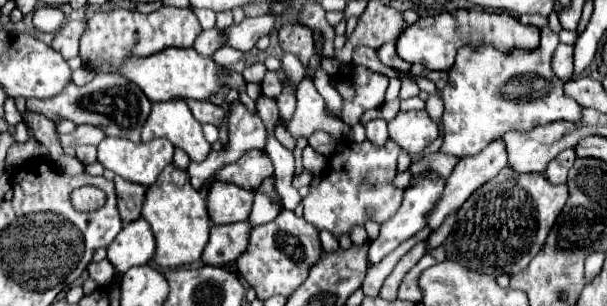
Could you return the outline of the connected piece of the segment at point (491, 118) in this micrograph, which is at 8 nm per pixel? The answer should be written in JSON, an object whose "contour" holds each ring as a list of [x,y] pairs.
{"contour":[[[542,28],[540,46],[534,50],[512,48],[510,52],[498,50],[494,44],[478,44],[478,46],[462,46],[456,54],[454,66],[448,70],[448,82],[442,90],[442,98],[446,104],[444,110],[444,144],[440,148],[442,154],[452,156],[472,156],[480,152],[490,140],[504,136],[508,130],[530,130],[538,124],[568,120],[578,122],[582,118],[582,106],[564,94],[564,82],[554,74],[551,59],[553,51],[560,43],[557,33],[550,28]]]}

